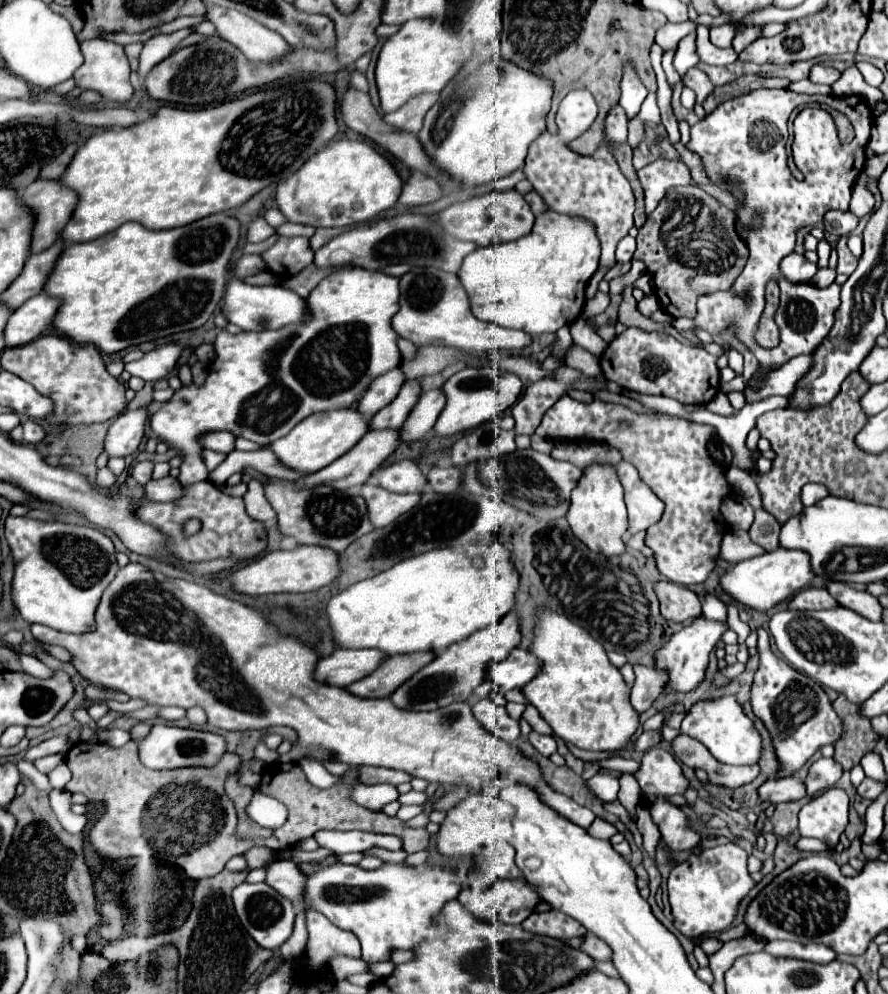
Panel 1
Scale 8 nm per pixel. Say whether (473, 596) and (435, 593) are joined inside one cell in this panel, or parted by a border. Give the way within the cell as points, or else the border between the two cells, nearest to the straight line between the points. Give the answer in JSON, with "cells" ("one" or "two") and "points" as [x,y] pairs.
{"cells":"one","points":[[465,595]]}

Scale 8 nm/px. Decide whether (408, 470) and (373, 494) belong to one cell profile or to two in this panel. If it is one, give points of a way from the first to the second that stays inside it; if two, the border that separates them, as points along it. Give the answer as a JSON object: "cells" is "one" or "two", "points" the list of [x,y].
{"cells":"two","points":[[376,482],[381,487],[384,487],[385,489],[388,489],[390,492],[393,493],[421,494]]}

